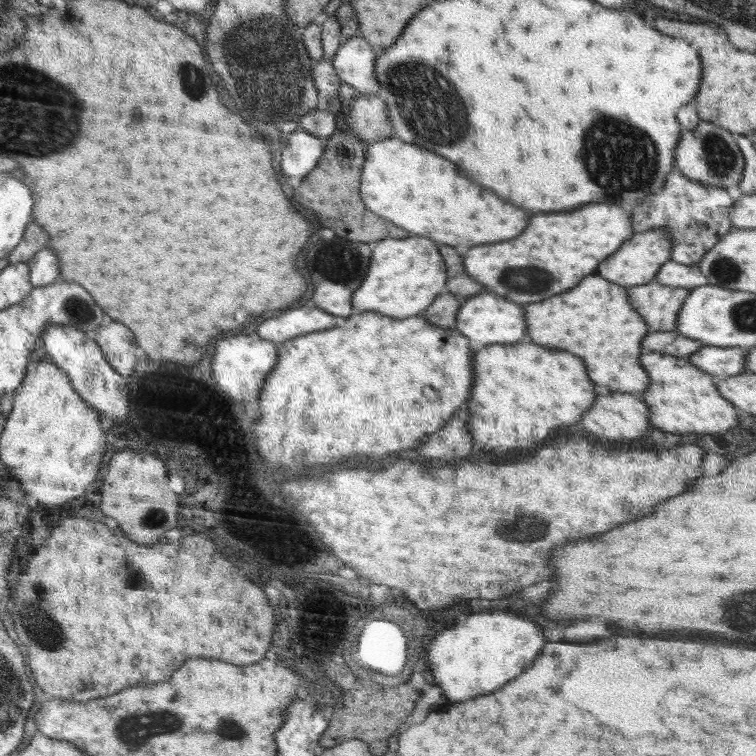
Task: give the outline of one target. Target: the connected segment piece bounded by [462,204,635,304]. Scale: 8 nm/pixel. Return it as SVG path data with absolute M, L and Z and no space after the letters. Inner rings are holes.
M588 204L574 212L556 212L556 214L542 214L542 216L538 214L530 220L528 228L518 238L498 242L498 244L488 244L488 246L476 246L468 250L462 255L464 271L482 285L483 292L492 290L492 293L496 292L518 304L540 302L574 288L580 282L580 278L594 274L600 262L610 254L614 254L634 233L630 214L626 214L620 206L614 206L614 204ZM530 264L534 264L534 272L520 274L520 266L524 270Z

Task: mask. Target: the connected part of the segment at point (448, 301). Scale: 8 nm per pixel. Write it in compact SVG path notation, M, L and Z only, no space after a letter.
M442 292L432 304L420 312L427 322L439 327L455 328L456 314L466 298L452 293Z

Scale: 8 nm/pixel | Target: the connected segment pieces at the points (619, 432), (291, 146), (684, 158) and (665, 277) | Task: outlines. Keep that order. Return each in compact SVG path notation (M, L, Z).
M614 391L598 396L580 422L598 438L640 438L650 428L650 407L641 395Z
M299 126L288 136L288 146L282 152L282 172L288 178L296 178L292 184L300 184L300 178L318 164L326 148L325 140L311 135Z
M698 122L694 130L683 130L674 152L678 170L693 181L726 189L737 186L742 178L745 158L736 144L735 134L718 125Z
M670 259L665 262L655 276L662 285L695 289L704 286L707 278L702 274L698 265L685 265Z

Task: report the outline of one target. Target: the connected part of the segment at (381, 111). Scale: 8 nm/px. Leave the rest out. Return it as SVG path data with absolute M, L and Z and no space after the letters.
M359 94L350 113L346 114L346 121L349 130L368 144L389 138L394 132L386 103L376 94Z

